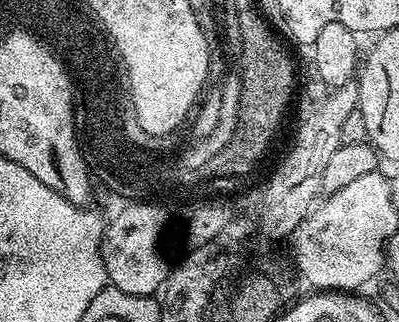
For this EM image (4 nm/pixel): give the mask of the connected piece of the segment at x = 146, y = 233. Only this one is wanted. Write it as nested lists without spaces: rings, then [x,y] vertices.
[[[159,203],[152,208],[118,207],[113,213],[108,232],[100,237],[99,247],[101,261],[105,267],[105,279],[112,287],[123,290],[123,294],[156,297],[165,287],[171,264],[165,254],[156,250],[157,229],[161,227],[162,222],[156,211],[158,209]]]

